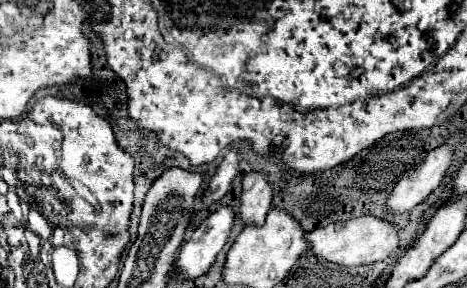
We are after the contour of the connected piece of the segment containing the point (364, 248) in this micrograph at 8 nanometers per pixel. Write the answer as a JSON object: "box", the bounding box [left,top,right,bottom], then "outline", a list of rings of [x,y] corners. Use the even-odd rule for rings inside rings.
{"box":[307,215,399,267],"outline":[[[363,215],[351,221],[315,229],[307,233],[307,241],[311,243],[311,249],[317,257],[323,257],[331,263],[339,263],[347,267],[369,265],[369,263],[377,263],[391,257],[399,249],[399,227],[375,215]]]}

